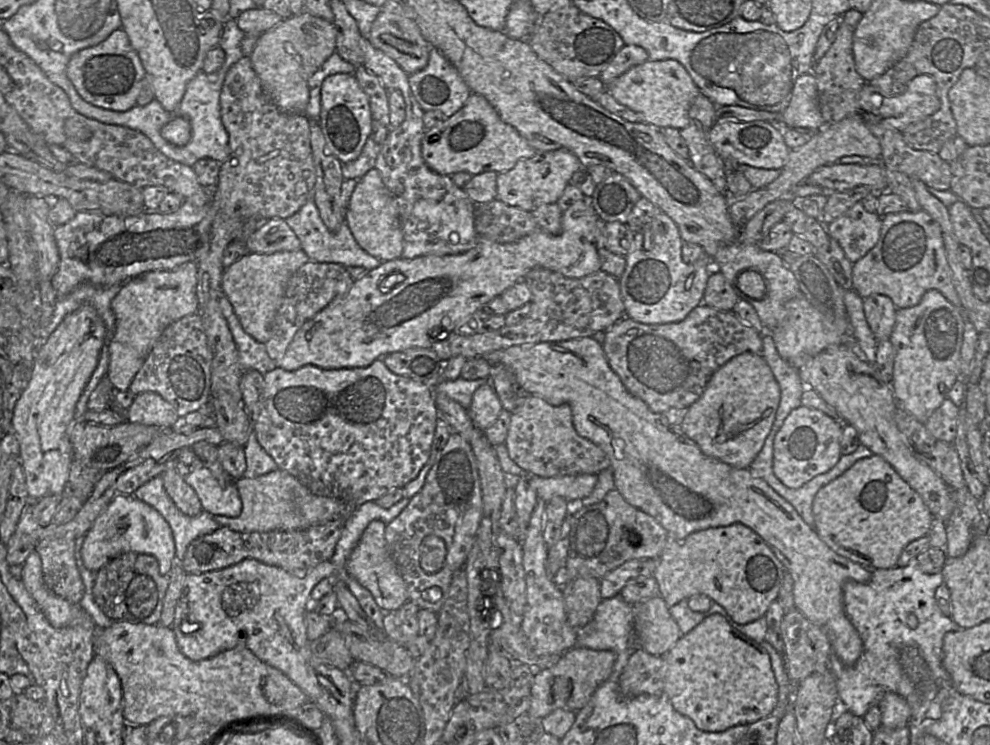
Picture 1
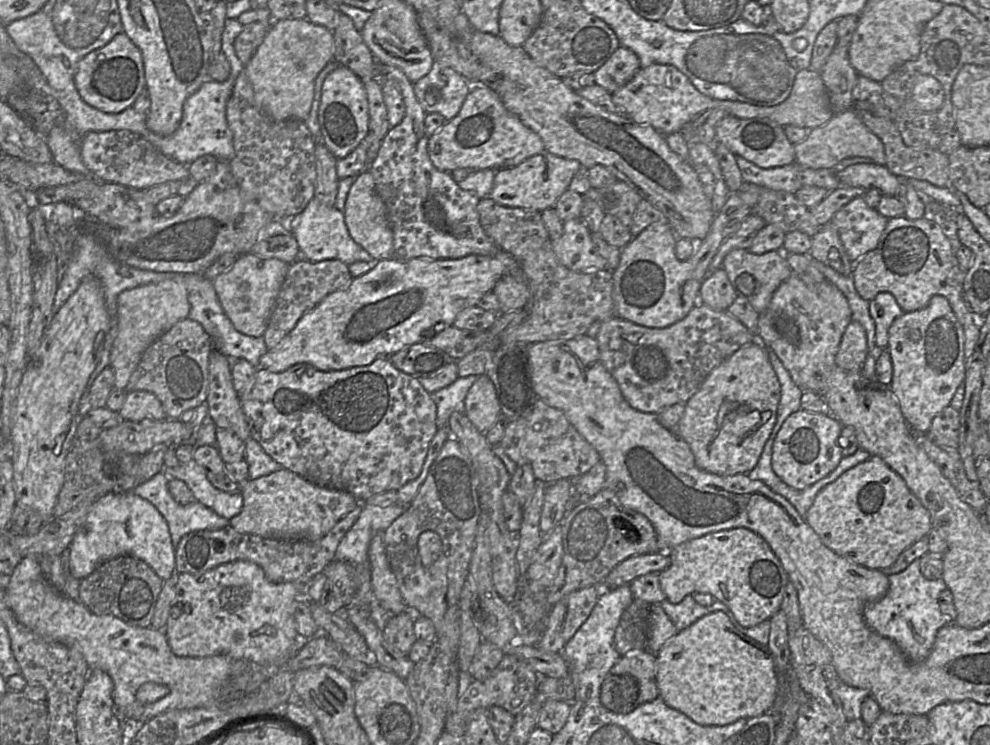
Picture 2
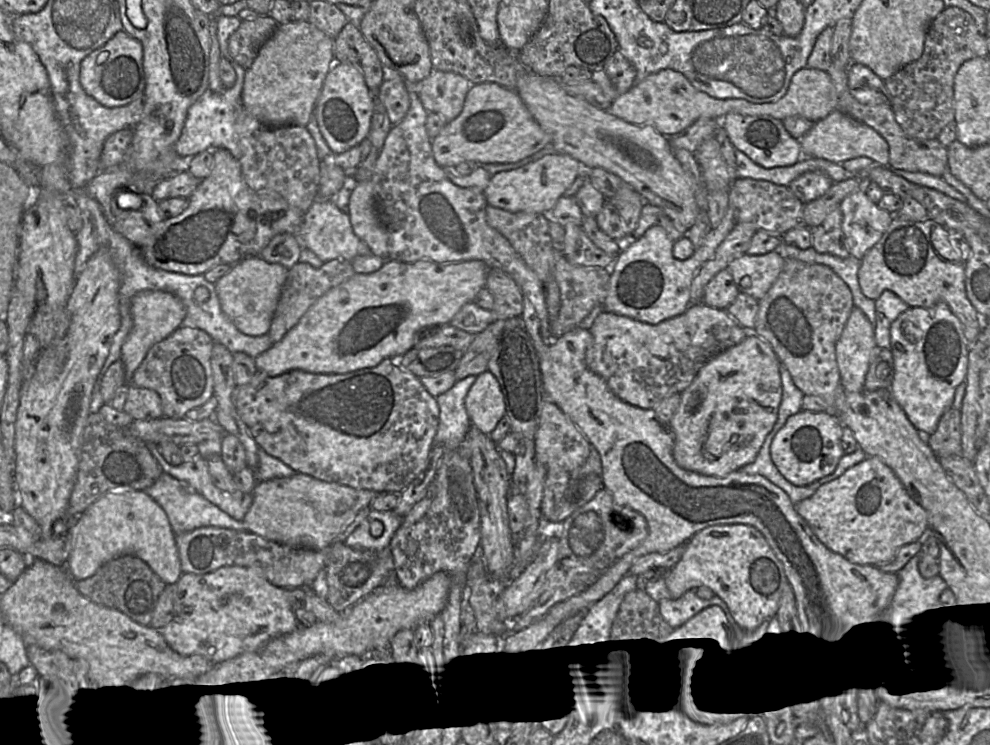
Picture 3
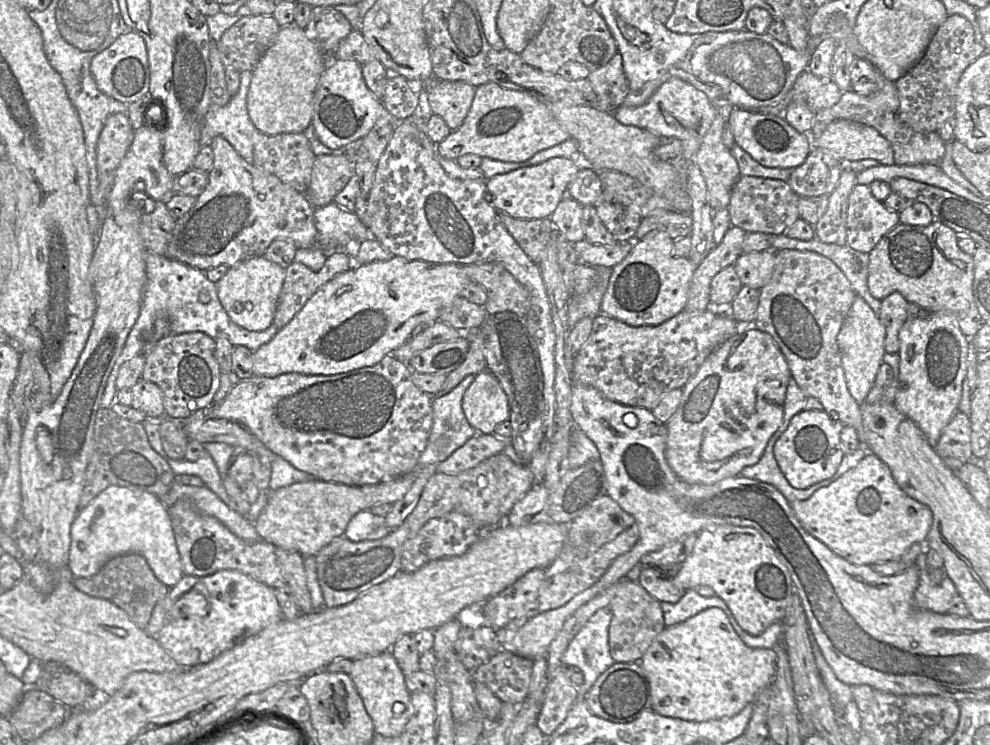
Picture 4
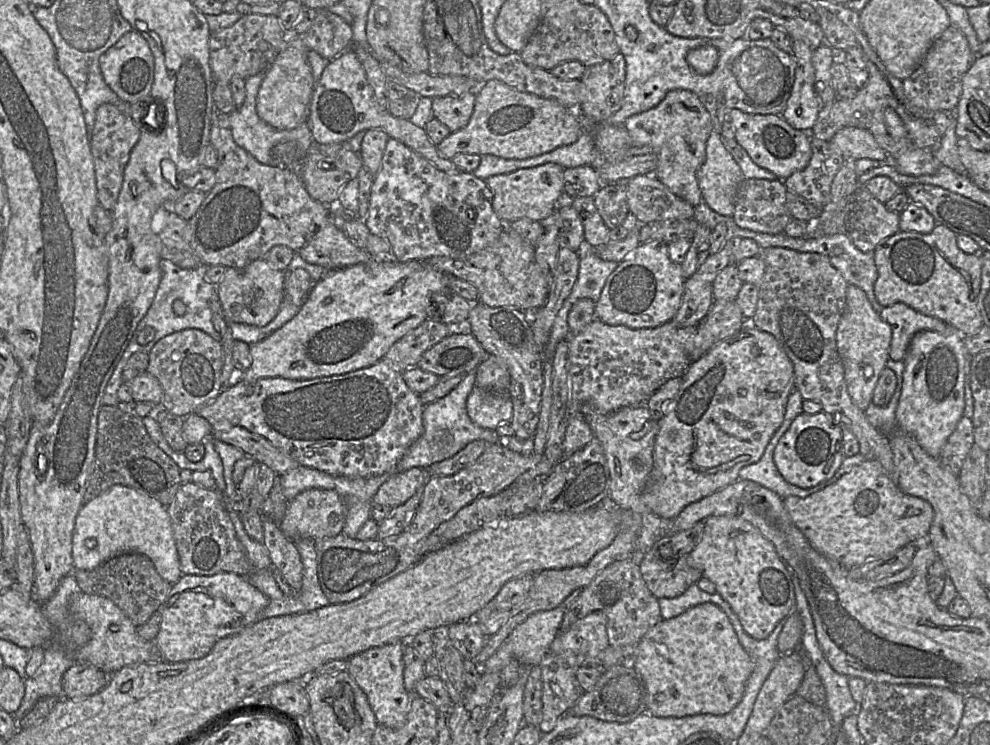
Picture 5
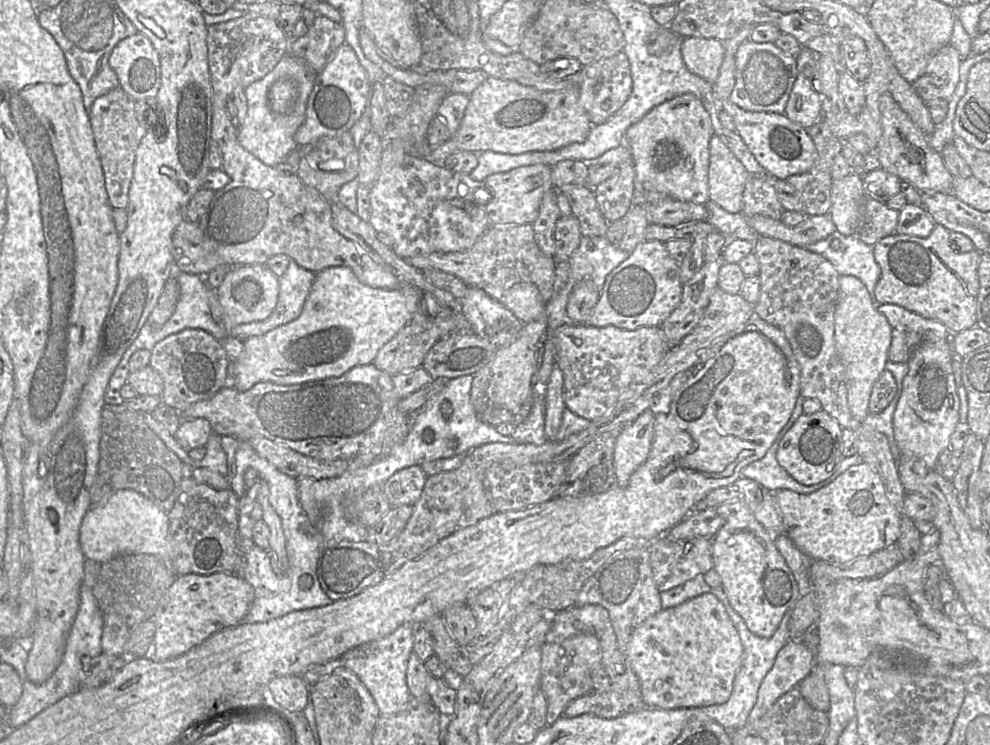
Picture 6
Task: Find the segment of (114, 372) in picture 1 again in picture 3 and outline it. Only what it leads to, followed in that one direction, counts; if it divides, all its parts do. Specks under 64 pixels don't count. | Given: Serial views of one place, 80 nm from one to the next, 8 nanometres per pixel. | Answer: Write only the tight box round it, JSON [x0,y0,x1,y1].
[120,290,187,384]

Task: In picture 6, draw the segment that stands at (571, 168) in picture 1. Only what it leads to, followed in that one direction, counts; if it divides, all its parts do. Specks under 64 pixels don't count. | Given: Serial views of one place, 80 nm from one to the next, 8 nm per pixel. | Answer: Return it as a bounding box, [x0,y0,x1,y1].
[484,164,553,227]

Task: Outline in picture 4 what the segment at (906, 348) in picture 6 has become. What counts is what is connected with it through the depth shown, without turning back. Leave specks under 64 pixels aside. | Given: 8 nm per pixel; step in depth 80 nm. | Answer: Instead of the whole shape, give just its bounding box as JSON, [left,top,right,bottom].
[879,292,930,354]

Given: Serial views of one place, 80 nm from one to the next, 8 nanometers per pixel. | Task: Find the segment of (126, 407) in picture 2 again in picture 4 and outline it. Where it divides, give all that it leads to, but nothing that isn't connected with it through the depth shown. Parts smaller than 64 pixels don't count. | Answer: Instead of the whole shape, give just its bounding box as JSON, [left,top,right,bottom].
[131,379,165,420]

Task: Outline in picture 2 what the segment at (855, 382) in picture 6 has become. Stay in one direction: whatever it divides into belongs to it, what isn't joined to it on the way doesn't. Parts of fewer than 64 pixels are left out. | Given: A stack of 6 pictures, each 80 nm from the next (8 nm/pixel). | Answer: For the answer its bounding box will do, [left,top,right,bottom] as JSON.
[835,320,868,373]

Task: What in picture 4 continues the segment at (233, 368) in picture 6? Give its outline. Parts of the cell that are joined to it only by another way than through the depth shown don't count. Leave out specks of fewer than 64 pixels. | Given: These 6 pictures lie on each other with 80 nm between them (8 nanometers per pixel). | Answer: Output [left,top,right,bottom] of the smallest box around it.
[253,256,469,377]

